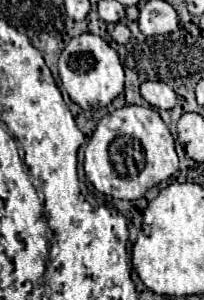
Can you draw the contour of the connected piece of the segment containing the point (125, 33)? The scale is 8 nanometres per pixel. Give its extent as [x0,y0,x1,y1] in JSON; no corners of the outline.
[112,23,130,45]

